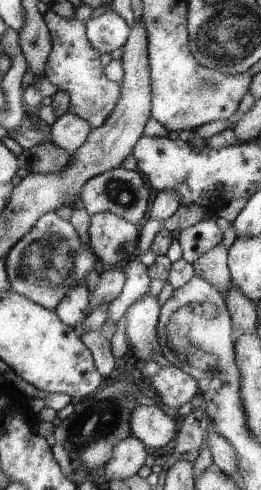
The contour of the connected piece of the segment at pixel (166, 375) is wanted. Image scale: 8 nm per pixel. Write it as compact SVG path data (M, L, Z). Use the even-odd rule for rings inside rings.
M175 366L162 368L160 373L152 376L151 383L160 397L160 404L170 408L180 408L201 391L191 374Z

